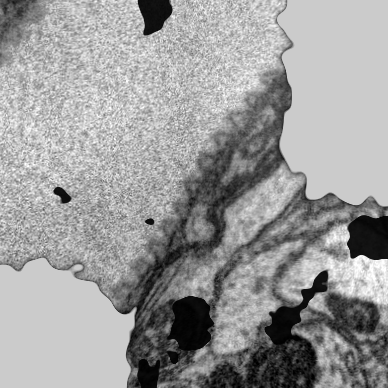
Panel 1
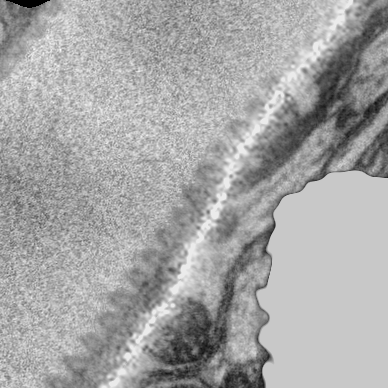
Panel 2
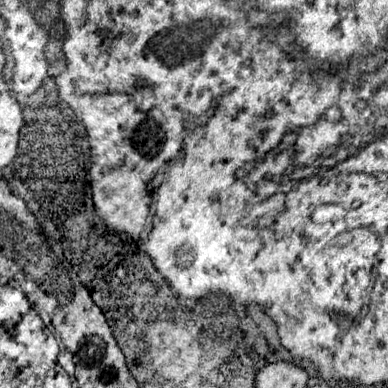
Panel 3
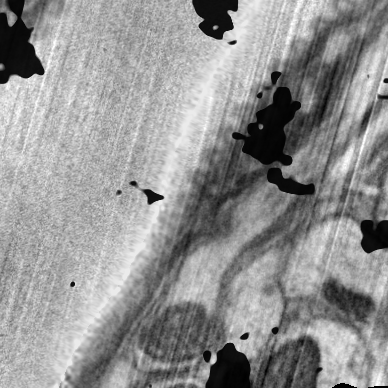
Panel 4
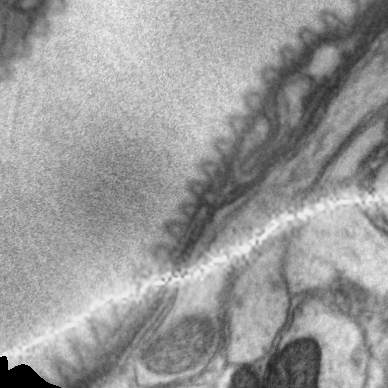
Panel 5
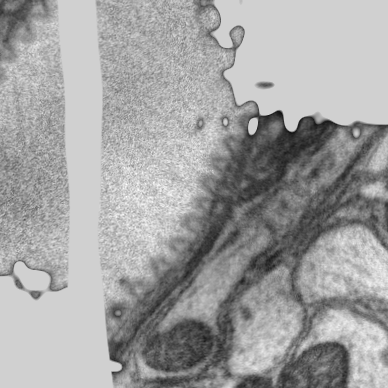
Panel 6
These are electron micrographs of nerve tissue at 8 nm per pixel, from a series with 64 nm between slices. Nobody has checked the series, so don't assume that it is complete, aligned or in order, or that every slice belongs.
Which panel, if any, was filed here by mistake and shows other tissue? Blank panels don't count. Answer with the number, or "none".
3

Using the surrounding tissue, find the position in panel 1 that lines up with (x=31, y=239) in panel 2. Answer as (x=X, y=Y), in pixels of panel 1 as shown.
(x=36, y=234)

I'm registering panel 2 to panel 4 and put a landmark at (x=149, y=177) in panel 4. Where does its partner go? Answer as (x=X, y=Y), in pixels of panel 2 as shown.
(x=144, y=175)

